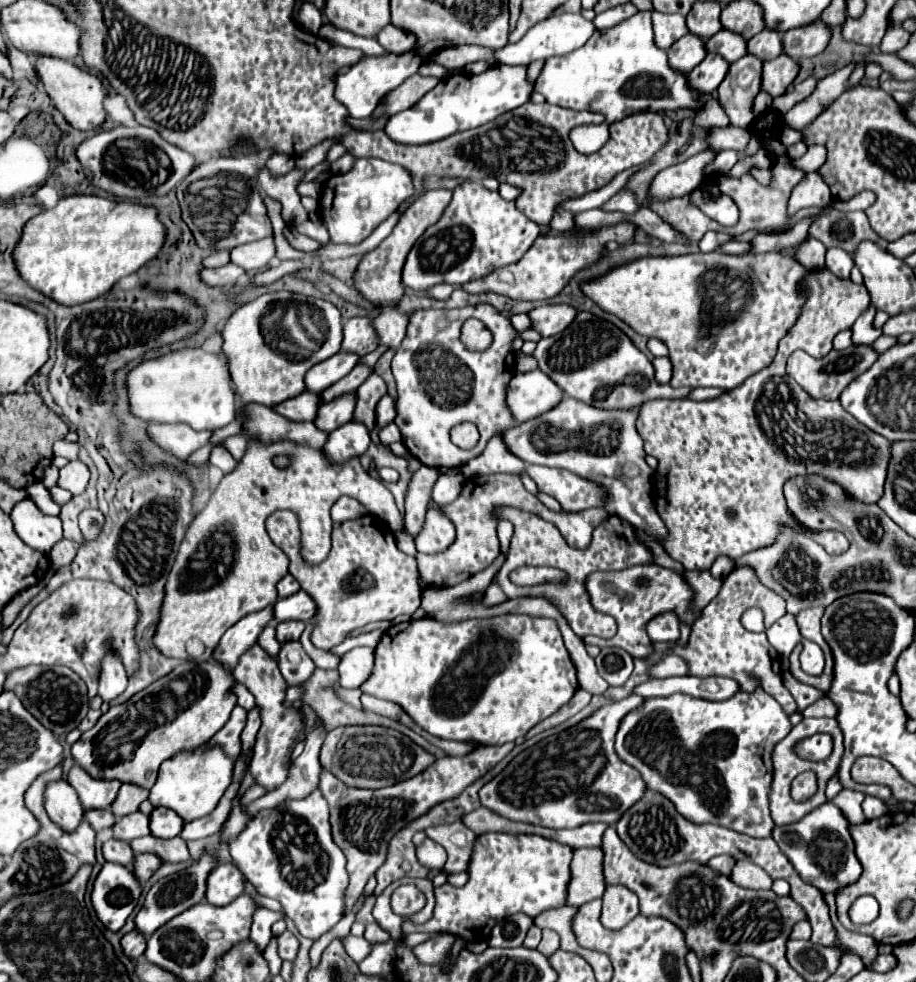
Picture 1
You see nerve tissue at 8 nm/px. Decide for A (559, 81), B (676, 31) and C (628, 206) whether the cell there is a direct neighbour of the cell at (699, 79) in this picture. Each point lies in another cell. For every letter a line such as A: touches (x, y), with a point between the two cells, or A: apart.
A: touches (691, 87)
B: apart
C: apart

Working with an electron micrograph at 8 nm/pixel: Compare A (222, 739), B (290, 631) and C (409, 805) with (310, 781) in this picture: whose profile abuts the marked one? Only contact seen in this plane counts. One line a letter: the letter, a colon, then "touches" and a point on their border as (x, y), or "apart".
A: apart
B: apart
C: touches (319, 777)

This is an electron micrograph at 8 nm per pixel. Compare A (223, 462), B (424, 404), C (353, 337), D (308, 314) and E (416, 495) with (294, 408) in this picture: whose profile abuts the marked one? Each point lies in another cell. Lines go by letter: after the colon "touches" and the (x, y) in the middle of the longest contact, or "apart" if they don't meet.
A: apart
B: apart
C: apart
D: touches (288, 398)
E: apart

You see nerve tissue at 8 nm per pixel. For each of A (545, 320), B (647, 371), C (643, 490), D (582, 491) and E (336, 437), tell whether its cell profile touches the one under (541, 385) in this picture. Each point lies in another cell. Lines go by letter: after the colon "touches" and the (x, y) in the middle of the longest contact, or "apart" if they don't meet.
A: apart
B: touches (552, 381)
C: touches (542, 413)
D: apart
E: apart

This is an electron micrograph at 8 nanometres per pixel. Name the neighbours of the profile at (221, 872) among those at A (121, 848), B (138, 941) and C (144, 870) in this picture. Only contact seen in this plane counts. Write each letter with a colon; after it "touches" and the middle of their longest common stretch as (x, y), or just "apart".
A: apart
B: apart
C: apart

